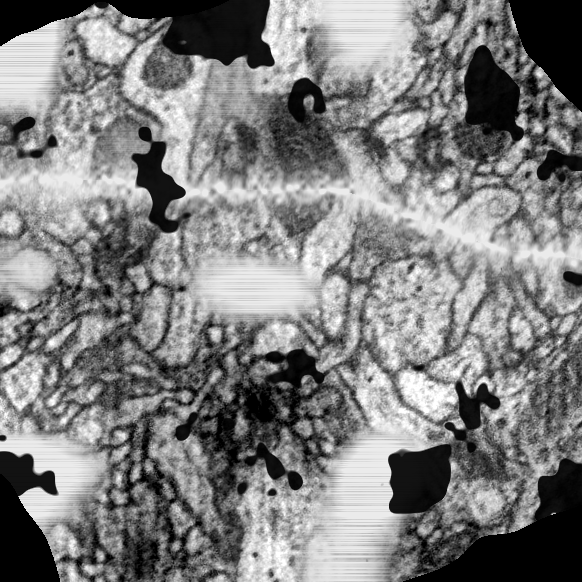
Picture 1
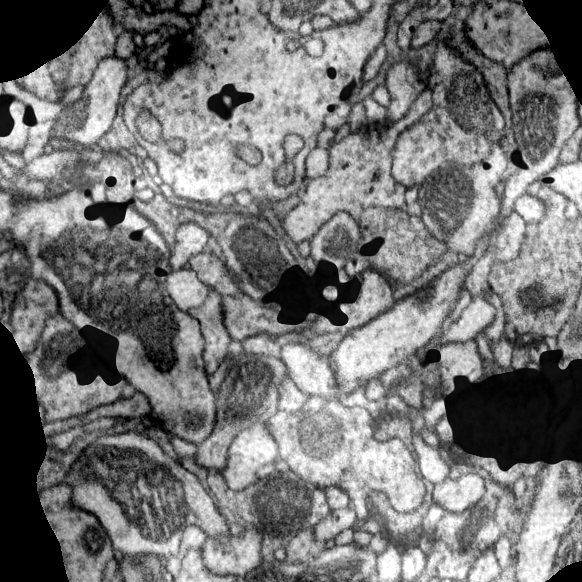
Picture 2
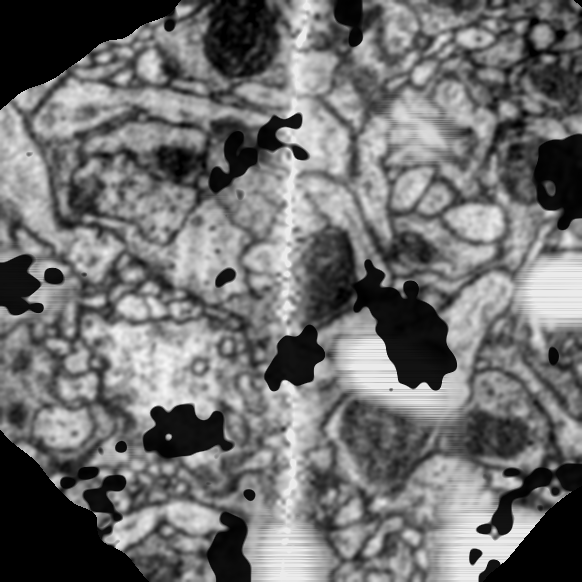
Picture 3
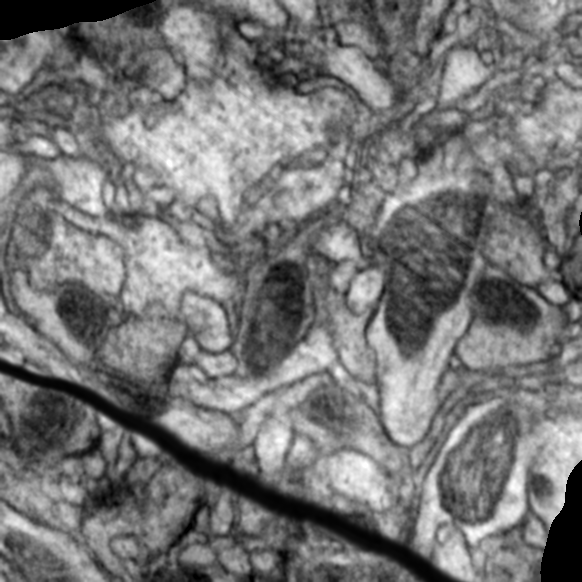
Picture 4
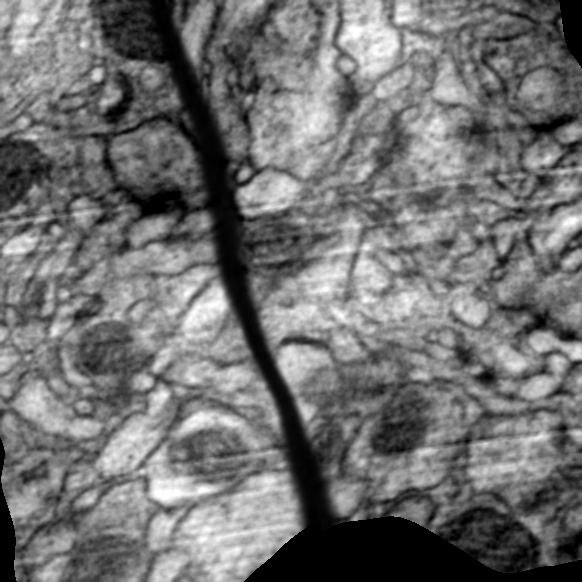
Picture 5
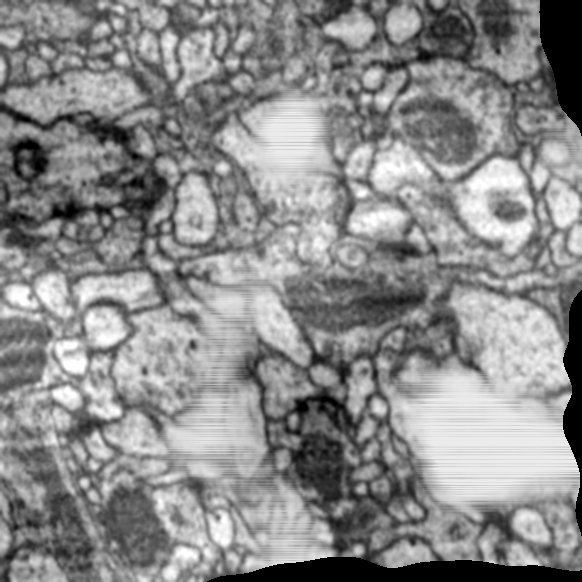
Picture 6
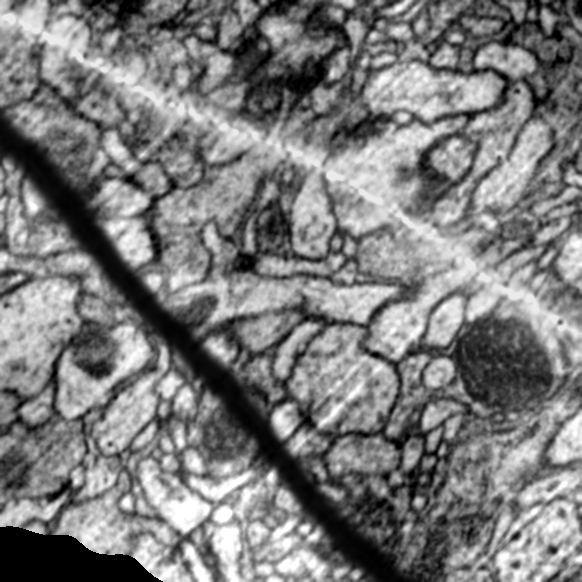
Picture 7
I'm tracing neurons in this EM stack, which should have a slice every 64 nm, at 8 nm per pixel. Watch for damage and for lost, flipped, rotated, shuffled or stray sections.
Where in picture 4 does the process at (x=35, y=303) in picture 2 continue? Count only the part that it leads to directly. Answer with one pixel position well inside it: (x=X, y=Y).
(x=510, y=242)

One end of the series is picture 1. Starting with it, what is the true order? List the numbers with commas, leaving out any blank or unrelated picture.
1, 6, 7, 5, 3, 4, 2

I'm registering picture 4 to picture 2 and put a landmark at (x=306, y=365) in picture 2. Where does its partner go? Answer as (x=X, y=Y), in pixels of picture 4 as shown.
(x=276, y=424)

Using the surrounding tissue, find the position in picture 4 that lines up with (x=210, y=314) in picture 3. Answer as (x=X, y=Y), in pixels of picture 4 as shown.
(x=207, y=229)

